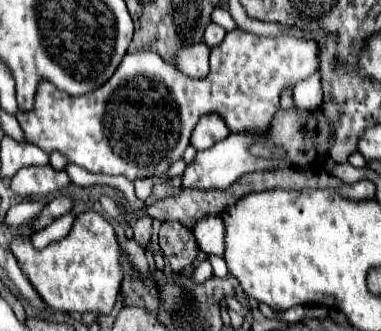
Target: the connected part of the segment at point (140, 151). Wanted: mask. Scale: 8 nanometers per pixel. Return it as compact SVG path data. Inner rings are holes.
M244 30L226 34L226 40L210 54L210 74L204 80L190 80L178 68L164 62L156 52L138 50L128 52L114 76L98 90L84 96L68 96L52 82L42 80L34 110L18 112L18 122L26 134L26 142L36 144L44 152L60 152L68 162L86 168L92 174L126 176L128 180L162 176L176 160L182 158L190 144L192 130L202 114L218 112L224 116L232 132L264 132L278 110L280 92L284 86L294 86L298 80L310 76L318 68L320 46L314 40L298 40L290 36L262 38Z

